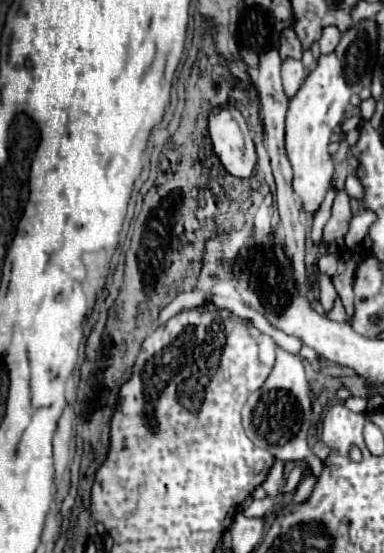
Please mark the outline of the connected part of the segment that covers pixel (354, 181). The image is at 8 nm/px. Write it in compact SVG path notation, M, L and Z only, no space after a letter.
M349 175L349 177L347 177L345 191L347 191L351 197L355 197L355 199L361 199L363 193L365 193L365 189L361 187L361 181L359 181L355 175Z

